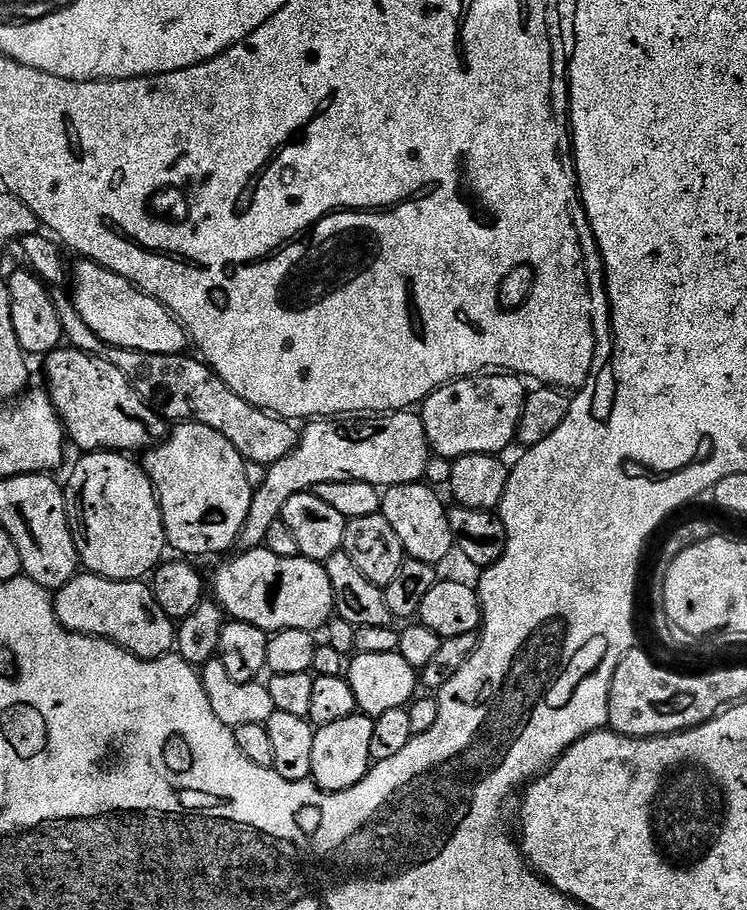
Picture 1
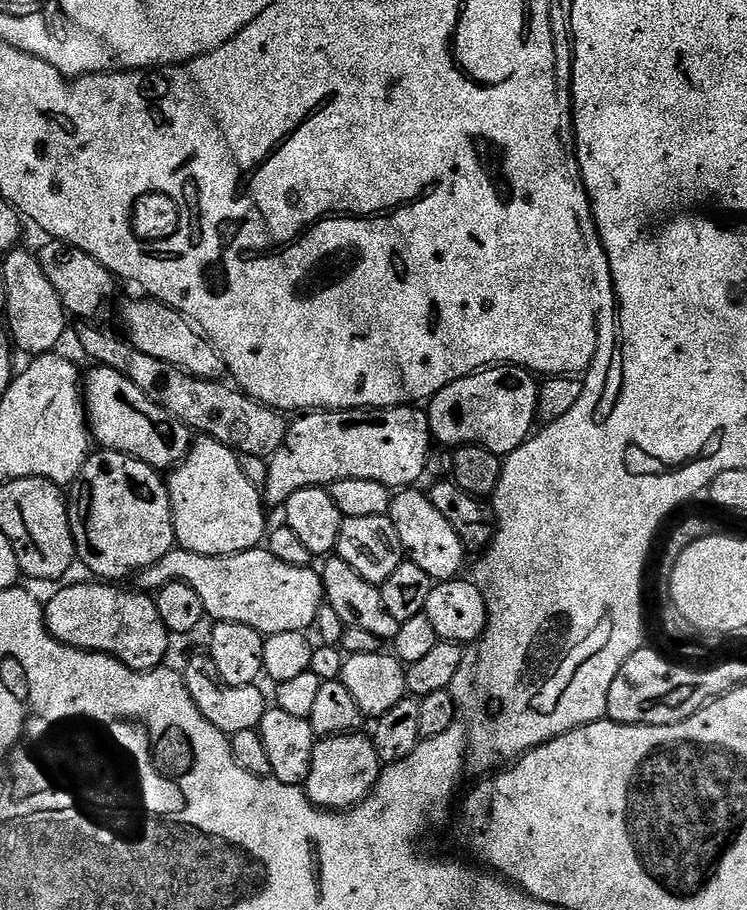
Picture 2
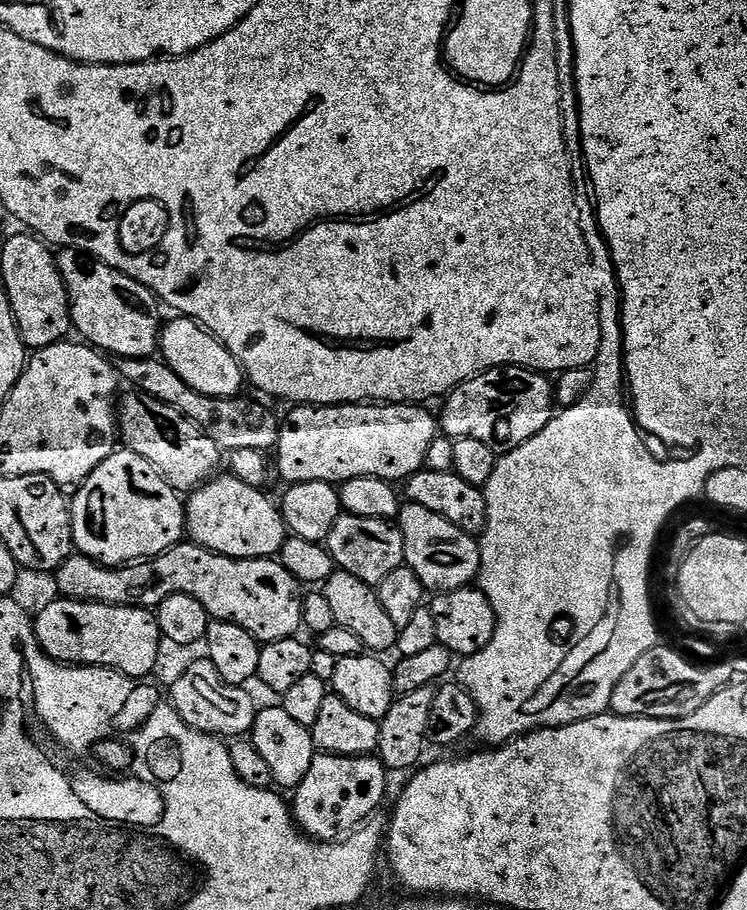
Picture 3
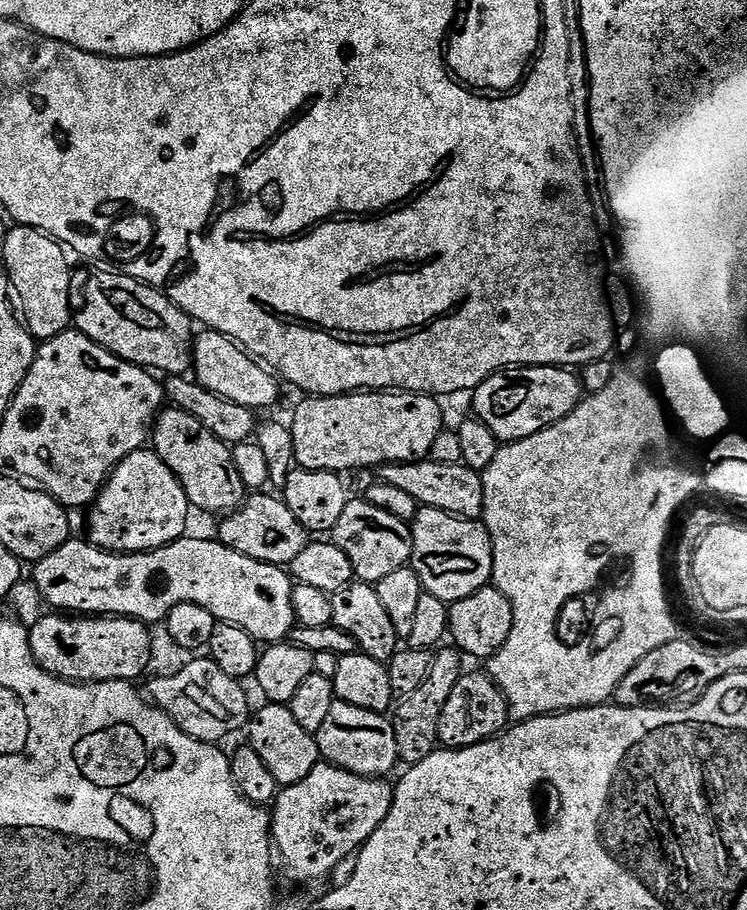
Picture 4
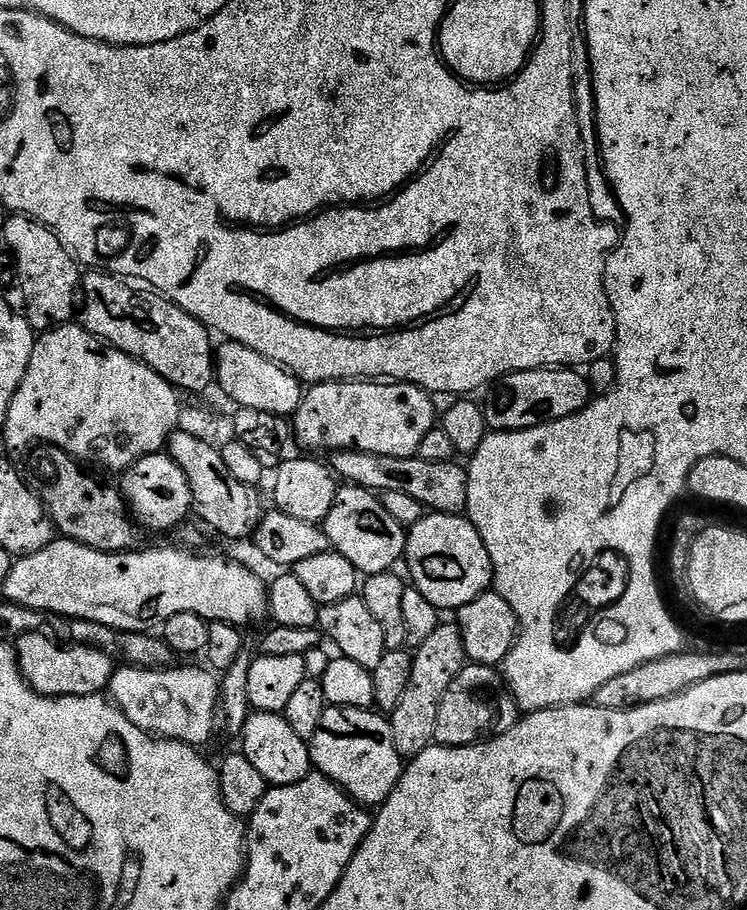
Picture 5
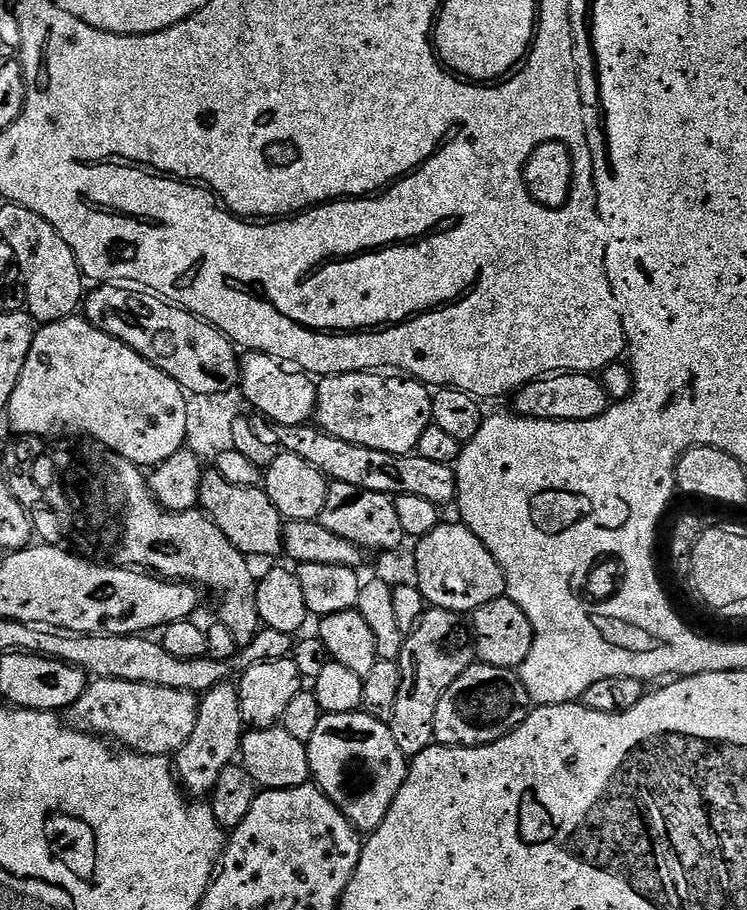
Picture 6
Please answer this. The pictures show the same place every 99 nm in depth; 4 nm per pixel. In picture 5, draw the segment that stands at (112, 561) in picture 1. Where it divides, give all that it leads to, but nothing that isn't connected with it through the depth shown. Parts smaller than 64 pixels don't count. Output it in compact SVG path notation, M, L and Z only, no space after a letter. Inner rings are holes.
M155 452L142 457L141 460L135 460L123 473L122 479L123 497L141 529L144 527L152 532L168 532L190 516L192 512L190 482L186 482L186 474L182 474L178 462L174 462L171 456L164 452Z

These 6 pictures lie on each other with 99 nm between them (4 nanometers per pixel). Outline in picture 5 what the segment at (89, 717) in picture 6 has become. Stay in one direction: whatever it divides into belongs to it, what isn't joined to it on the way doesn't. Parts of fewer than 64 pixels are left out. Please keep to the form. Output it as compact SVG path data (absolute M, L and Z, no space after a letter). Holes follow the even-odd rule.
M120 666L113 671L106 689L113 704L142 731L157 738L204 746L218 724L220 681L207 667L133 668Z

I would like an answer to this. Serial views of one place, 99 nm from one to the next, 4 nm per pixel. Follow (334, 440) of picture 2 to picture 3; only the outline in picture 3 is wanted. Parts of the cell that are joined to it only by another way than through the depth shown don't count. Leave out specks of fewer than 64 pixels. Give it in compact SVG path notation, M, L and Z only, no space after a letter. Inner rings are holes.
M365 402L362 404L330 404L327 406L296 406L292 413L283 417L280 437L274 449L274 468L280 471L285 485L302 482L326 482L341 485L346 480L359 476L373 476L389 482L407 481L429 462L428 451L432 439L438 436L438 420L420 404L389 404L387 402Z

